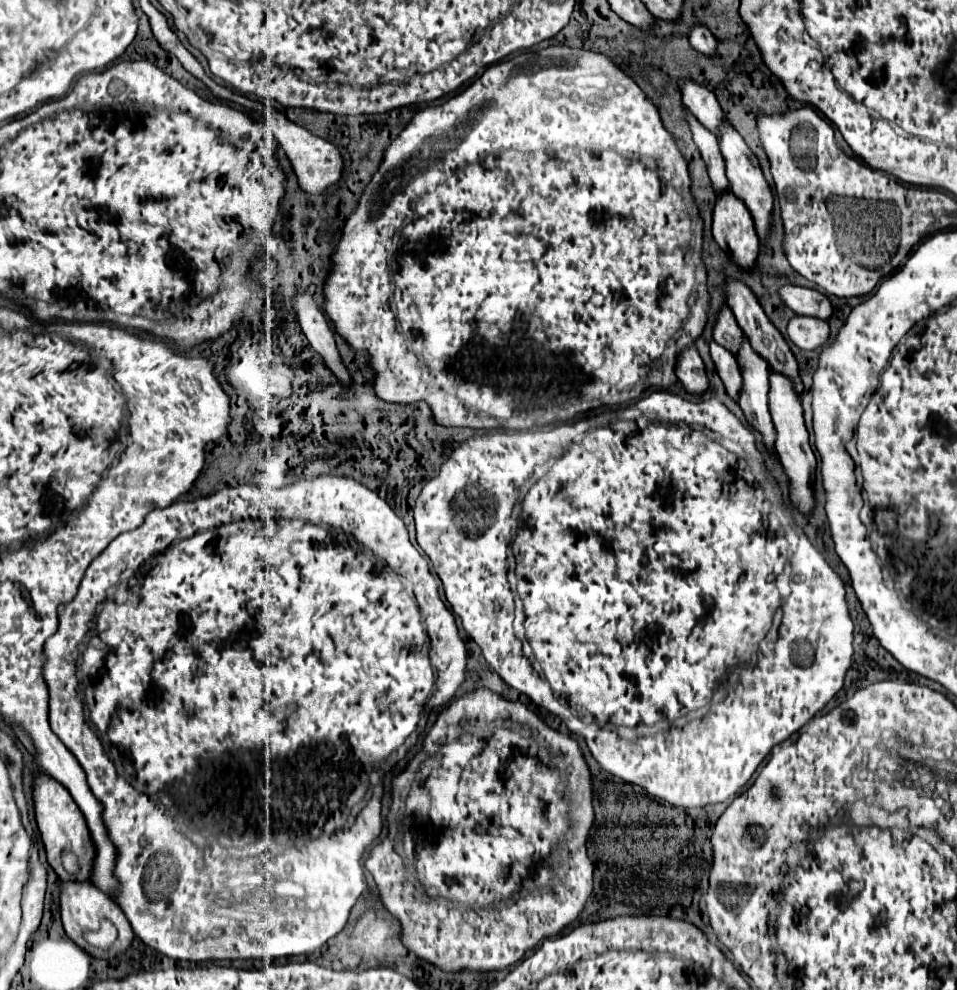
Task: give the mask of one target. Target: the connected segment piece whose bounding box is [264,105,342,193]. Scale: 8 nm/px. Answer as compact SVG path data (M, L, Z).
M264 105L264 123L268 123L268 129L276 135L276 141L278 141L284 149L288 149L288 159L290 159L290 163L292 163L292 167L294 167L294 173L298 175L300 187L302 187L306 193L322 193L328 185L336 183L336 181L340 179L340 173L342 173L342 157L340 157L338 149L336 149L332 143L328 143L326 139L308 133L304 127L298 127L296 123L292 123L292 125L288 127L286 119L282 119L282 121L276 125L276 121L274 121L276 115L274 115L274 113L276 113L276 111L272 111L272 109L268 109L268 107Z

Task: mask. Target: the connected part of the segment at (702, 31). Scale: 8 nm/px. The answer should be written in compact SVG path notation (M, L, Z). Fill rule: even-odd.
M692 25L688 37L690 37L690 45L692 45L696 51L708 53L708 55L712 55L712 53L716 51L716 43L718 43L718 41L716 41L716 37L708 31L708 27L704 27L704 25Z

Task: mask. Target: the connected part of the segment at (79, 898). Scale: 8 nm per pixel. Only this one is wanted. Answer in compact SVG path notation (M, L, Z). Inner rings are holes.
M60 881L60 913L62 913L62 923L64 923L64 929L66 929L66 935L76 943L80 945L86 953L90 953L92 957L112 957L116 953L122 953L128 949L128 945L132 943L134 939L134 933L132 933L132 927L130 923L126 921L122 909L102 891L98 889L94 883L90 881ZM106 917L110 919L116 929L118 929L118 939L114 941L114 945L110 949L96 949L92 947L86 939L84 939L84 931L86 929L98 929L98 923L100 919Z

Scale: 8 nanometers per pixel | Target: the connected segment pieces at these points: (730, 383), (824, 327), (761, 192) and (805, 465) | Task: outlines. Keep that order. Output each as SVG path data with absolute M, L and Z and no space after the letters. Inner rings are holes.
M710 341L708 347L710 347L710 357L712 357L714 365L716 365L716 371L718 371L720 379L722 379L724 385L726 385L728 395L730 395L732 399L738 399L738 391L740 391L740 387L742 387L742 375L740 375L736 357L734 357L730 351L722 349L716 341Z
M792 317L788 321L788 339L800 347L800 349L816 349L820 345L826 343L828 339L828 333L830 333L830 327L828 327L828 321L822 321L822 319L816 319L816 317Z
M722 119L722 125L720 125L720 137L718 137L718 145L720 145L720 153L724 157L724 163L726 163L726 177L730 181L730 189L734 195L738 195L744 205L750 209L752 217L754 217L754 223L756 223L756 231L758 231L758 237L764 239L766 237L766 231L768 231L768 221L770 221L770 213L772 213L772 191L760 171L760 165L758 165L758 159L756 155L748 149L748 145L744 143L744 139L736 133L736 129L730 125L728 119Z
M770 371L768 399L770 399L770 415L774 421L776 433L778 433L774 447L776 447L778 457L780 457L780 461L782 461L782 465L790 477L790 499L802 513L810 513L812 505L814 505L810 485L812 485L814 471L816 471L816 457L814 457L810 443L808 443L808 431L804 427L804 417L802 417L802 403L800 403L800 397L798 397L790 377Z

